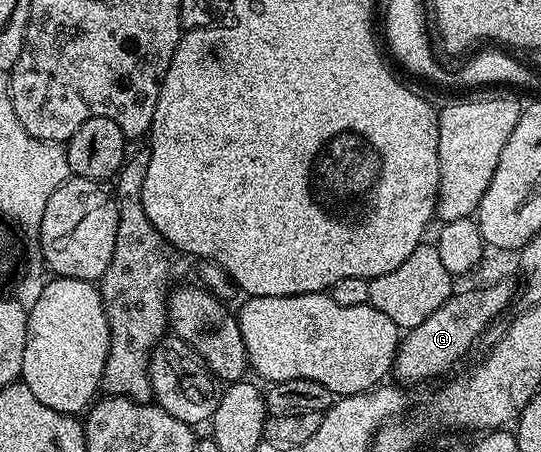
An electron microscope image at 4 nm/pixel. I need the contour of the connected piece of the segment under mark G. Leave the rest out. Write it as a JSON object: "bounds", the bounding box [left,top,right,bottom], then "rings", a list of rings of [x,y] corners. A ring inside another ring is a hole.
{"bounds":[394,280,517,383],"rings":[[[503,280],[484,284],[481,289],[452,292],[450,299],[441,303],[441,307],[437,307],[437,311],[433,311],[425,323],[402,334],[399,350],[395,353],[394,380],[399,383],[427,381],[430,377],[449,372],[470,351],[471,344],[506,311],[511,296],[517,293],[516,286],[514,289],[511,284],[510,280]]]}

